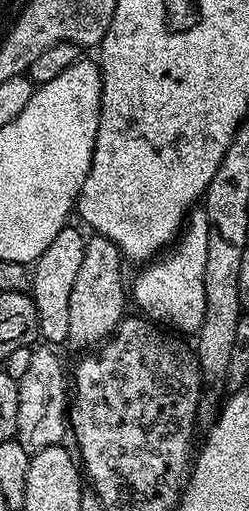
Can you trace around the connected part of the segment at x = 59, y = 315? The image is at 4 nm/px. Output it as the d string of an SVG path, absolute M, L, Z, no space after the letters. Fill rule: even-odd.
M68 224L53 236L53 244L49 244L49 248L35 259L29 274L29 293L37 308L39 338L47 344L66 343L69 336L69 295L73 292L73 280L77 280L77 272L81 269L87 243L85 234L82 234L84 231L74 230L73 226Z

